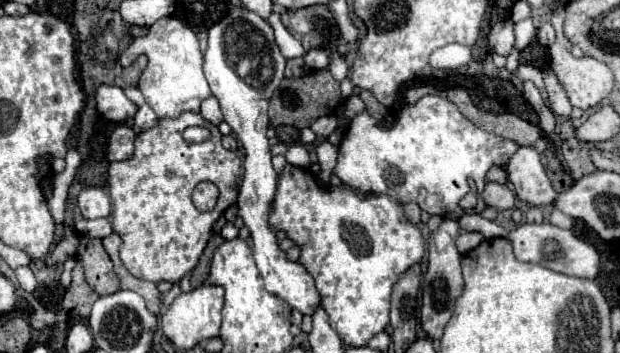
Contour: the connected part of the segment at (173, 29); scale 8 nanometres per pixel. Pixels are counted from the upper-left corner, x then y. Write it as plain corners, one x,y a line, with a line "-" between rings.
174,17
156,21
146,37
136,39
136,53
148,57
148,65
140,75
138,89
142,91
148,105
154,109
158,119
178,117
184,111
200,111
202,99
210,97
210,87
202,73
202,51
194,31

